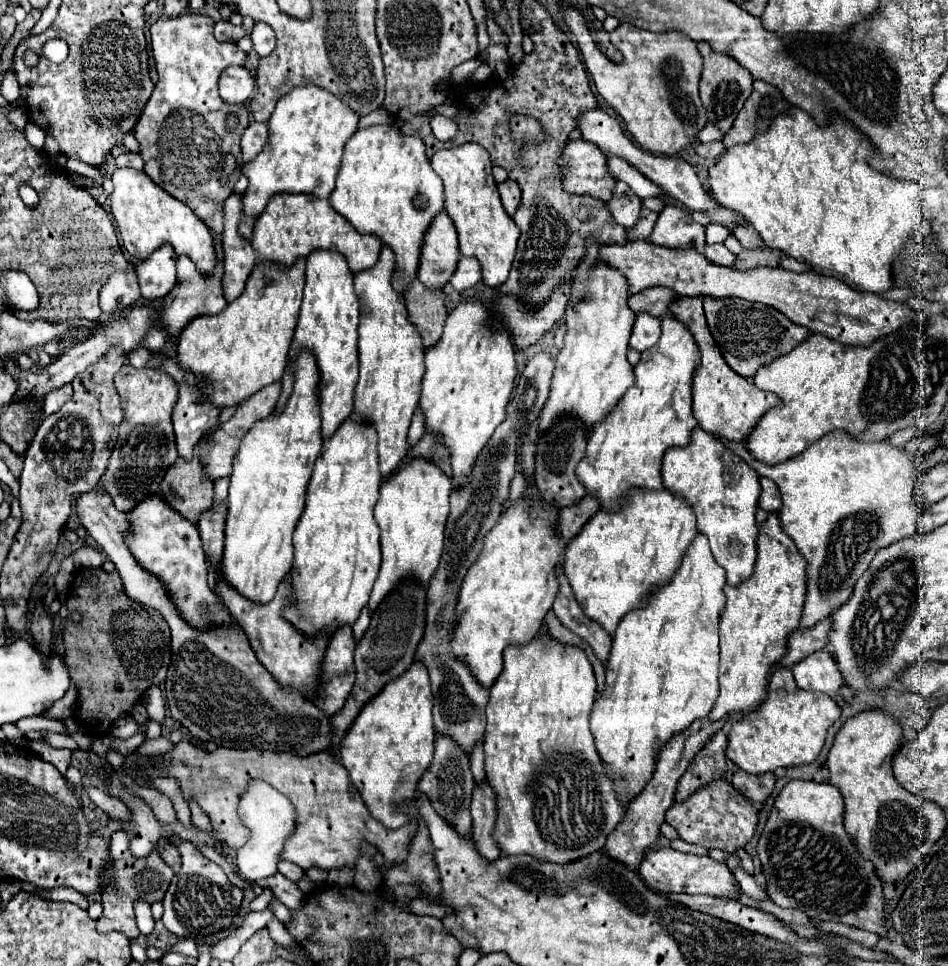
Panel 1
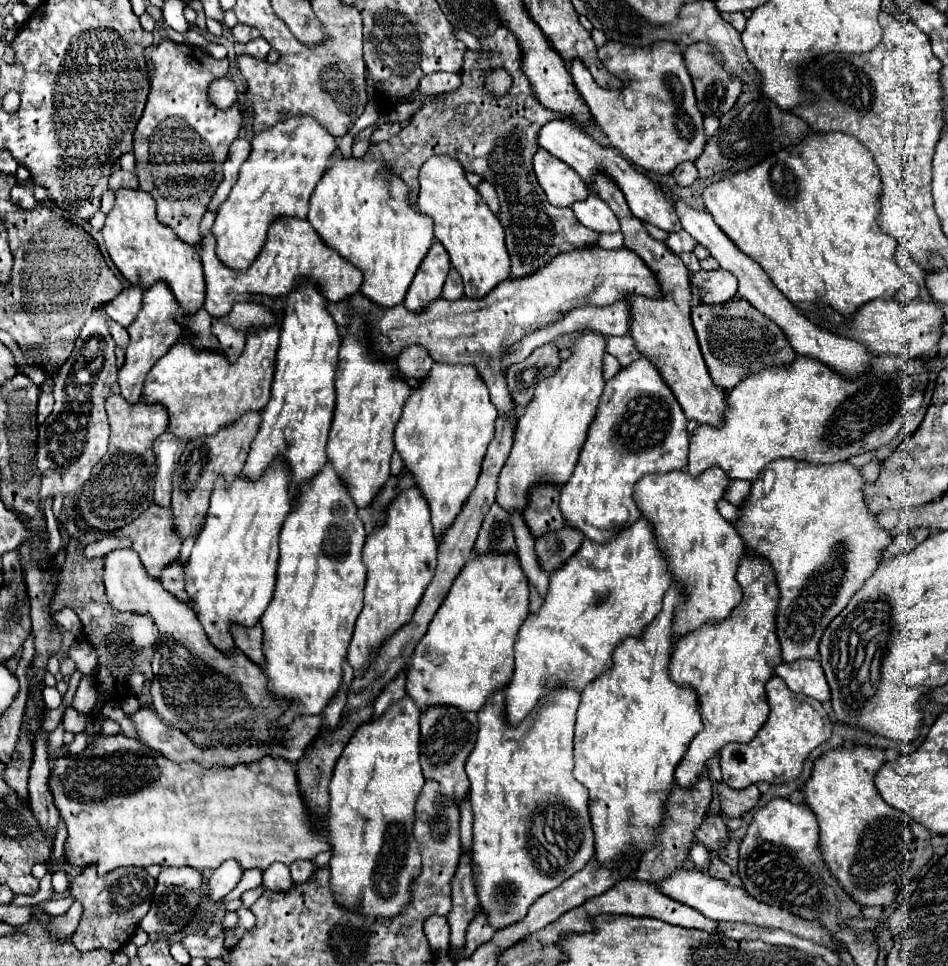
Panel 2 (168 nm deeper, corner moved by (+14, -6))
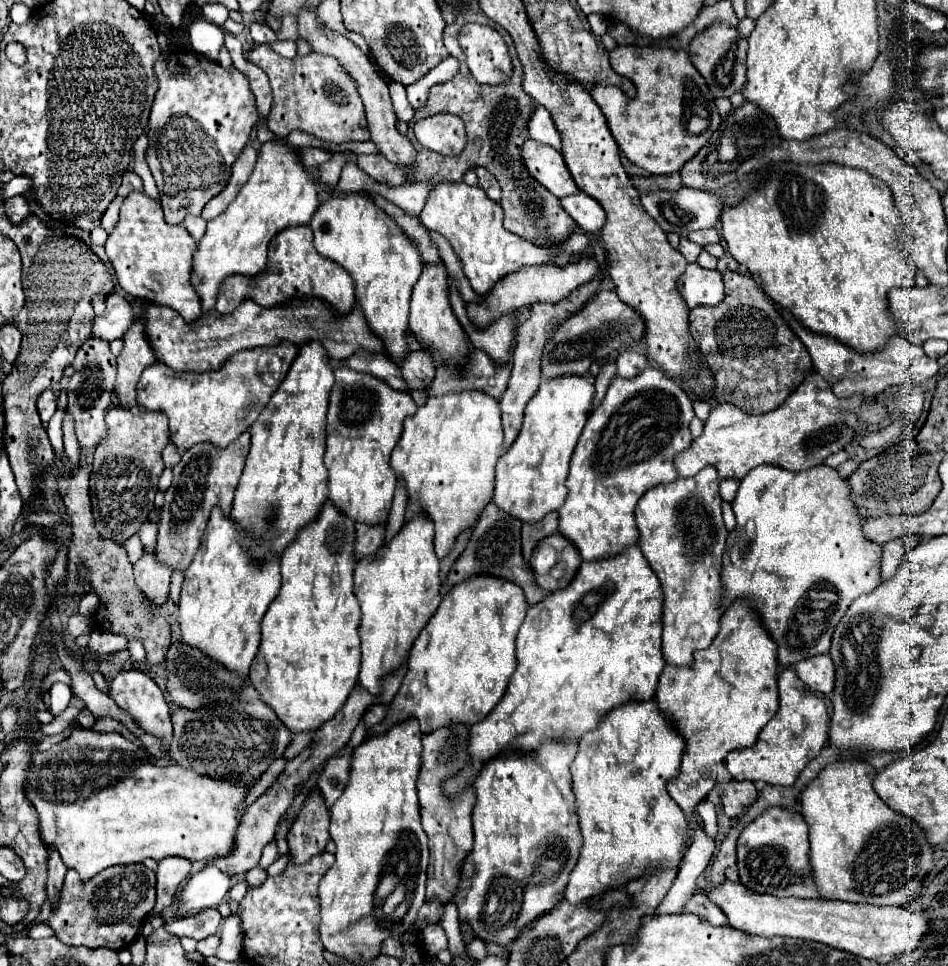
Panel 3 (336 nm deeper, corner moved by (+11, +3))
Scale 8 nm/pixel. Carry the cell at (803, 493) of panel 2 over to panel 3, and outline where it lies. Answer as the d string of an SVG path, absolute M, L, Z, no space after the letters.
M762 464L740 482L738 494L732 500L732 510L736 528L728 534L722 560L722 580L726 586L724 608L730 606L734 598L748 596L764 628L778 644L780 664L796 664L808 656L828 652L832 632L848 606L860 594L880 584L882 546L864 536L862 516L852 502L848 478L826 464L802 472Z

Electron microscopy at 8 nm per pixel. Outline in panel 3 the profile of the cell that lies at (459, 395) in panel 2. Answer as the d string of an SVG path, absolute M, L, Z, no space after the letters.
M480 390L430 396L414 416L404 420L404 430L392 450L390 466L406 480L406 518L424 510L434 520L434 548L438 558L444 558L450 552L456 536L472 526L490 502L494 466L502 454L502 440L504 430L498 400Z

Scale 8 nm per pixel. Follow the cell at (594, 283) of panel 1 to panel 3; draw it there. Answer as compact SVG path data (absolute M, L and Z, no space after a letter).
M566 374L544 380L524 410L524 422L512 448L498 458L494 502L522 522L536 522L544 514L558 510L566 498L566 476L570 456L582 434L584 422L594 402L592 374Z

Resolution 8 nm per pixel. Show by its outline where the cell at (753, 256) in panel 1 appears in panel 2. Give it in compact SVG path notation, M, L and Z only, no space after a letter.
M725 269L699 271L697 275L691 277L691 289L699 295L701 303L725 303L725 301L729 301L729 299L733 299L737 295L737 279Z

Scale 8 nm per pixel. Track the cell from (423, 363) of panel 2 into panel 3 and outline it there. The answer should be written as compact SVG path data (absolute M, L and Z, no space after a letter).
M420 350L420 352L412 352L404 358L404 362L400 364L400 370L402 370L402 376L404 380L408 382L408 388L412 390L412 398L418 406L422 406L426 402L426 392L424 388L428 386L428 382L434 378L434 370L436 370L436 364L434 364L434 356L426 350Z

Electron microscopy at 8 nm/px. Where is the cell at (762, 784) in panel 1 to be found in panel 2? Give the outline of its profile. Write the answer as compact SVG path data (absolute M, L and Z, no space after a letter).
M719 783L717 791L719 791L719 801L721 801L721 811L729 819L741 817L749 809L753 809L759 801L759 791L755 785L747 789L731 789L729 785Z

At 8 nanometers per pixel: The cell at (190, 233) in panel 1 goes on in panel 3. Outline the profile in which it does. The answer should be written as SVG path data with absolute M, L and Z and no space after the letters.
M130 192L120 208L120 218L106 240L106 254L114 266L118 284L134 298L148 298L150 302L170 306L182 314L186 322L196 320L202 314L200 296L192 286L192 258L196 252L196 240L184 226L172 226L164 220L160 200L146 196L144 192Z

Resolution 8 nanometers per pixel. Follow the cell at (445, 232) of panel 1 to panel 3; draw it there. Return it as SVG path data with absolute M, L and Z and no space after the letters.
M428 264L424 266L410 298L410 330L412 334L420 334L428 346L432 346L430 352L434 352L436 364L442 362L456 362L468 352L468 340L464 334L464 328L460 326L458 318L454 316L448 300L448 278L446 278L446 266L442 264Z

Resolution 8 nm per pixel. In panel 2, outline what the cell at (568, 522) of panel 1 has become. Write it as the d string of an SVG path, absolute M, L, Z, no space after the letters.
M563 527L535 541L535 553L541 559L541 567L553 573L557 571L583 543L583 535L573 527Z

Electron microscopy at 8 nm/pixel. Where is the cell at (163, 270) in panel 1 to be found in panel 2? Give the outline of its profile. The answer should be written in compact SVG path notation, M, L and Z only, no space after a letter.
M131 285L123 289L121 295L117 295L113 301L107 303L107 315L115 319L119 325L129 327L141 309L141 297L143 297L141 287Z

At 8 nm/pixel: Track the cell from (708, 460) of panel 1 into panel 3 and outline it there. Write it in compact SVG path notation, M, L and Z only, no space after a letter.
M706 466L692 478L652 486L636 506L640 546L664 590L662 654L666 662L676 666L690 666L692 652L710 646L724 614L720 572L728 530L720 512L718 484L718 470Z

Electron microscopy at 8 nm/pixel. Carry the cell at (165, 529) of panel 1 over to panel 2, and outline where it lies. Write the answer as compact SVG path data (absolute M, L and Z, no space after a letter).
M179 561L171 563L169 567L165 567L165 571L163 571L163 575L161 575L161 585L163 585L171 595L175 595L177 599L181 599L181 601L189 603L187 593L185 593L185 579L183 579L183 571L185 571L185 567L183 567Z

